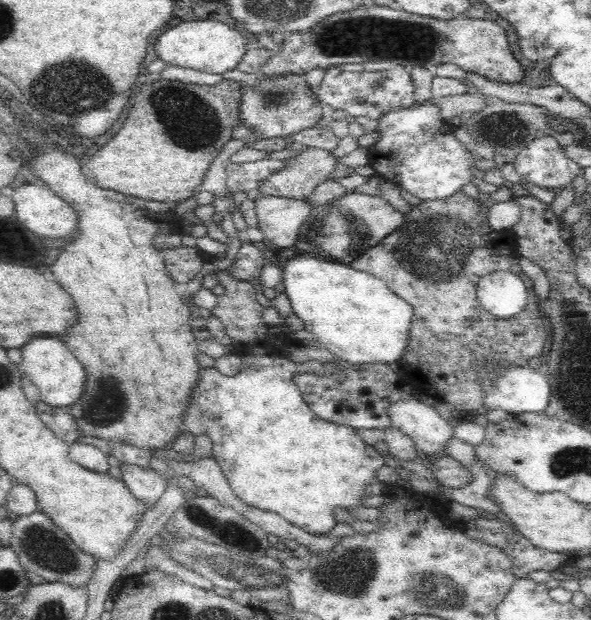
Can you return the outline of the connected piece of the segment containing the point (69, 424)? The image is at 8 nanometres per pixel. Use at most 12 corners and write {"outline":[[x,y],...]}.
{"outline":[[34,404],[41,421],[66,443],[83,434],[68,406]]}

